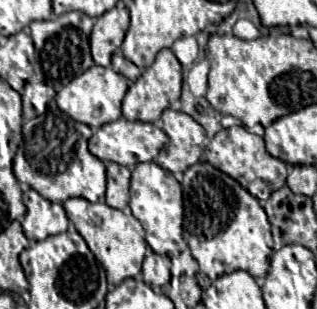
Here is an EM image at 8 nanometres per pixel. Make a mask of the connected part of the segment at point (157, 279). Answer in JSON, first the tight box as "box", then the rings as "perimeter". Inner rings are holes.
{"box":[143,250,171,290],"perimeter":[[[149,250],[143,260],[143,278],[145,278],[145,284],[149,284],[155,290],[159,290],[171,278],[169,268],[165,266],[163,258],[159,254],[155,254],[153,250]]]}

